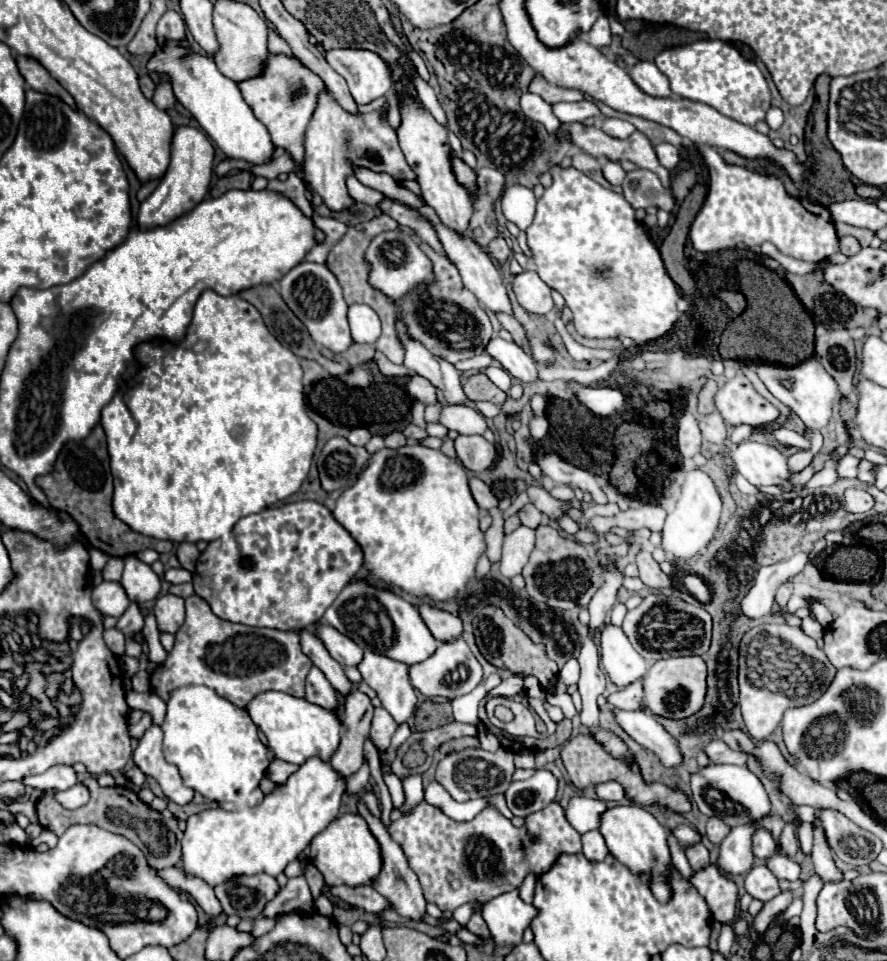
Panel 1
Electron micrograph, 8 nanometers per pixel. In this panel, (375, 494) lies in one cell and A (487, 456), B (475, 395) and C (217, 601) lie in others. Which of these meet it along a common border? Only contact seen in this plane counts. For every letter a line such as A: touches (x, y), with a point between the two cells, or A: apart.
A: touches (464, 465)
B: apart
C: touches (349, 534)

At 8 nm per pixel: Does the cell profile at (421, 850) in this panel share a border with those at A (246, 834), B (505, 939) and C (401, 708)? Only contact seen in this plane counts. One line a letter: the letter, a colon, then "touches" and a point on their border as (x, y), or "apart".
A: apart
B: touches (498, 895)
C: apart

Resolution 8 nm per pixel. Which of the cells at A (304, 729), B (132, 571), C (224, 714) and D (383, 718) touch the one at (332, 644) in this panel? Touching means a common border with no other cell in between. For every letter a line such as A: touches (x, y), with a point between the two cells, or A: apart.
A: apart
B: apart
C: apart
D: apart

